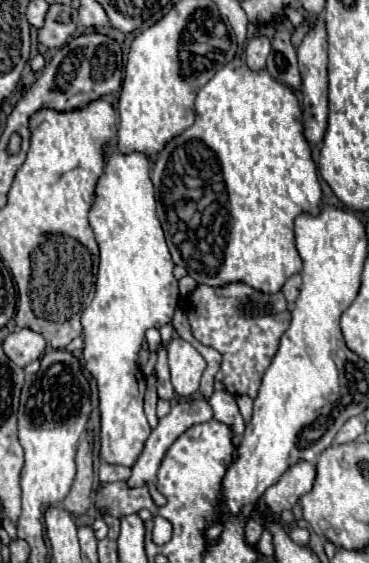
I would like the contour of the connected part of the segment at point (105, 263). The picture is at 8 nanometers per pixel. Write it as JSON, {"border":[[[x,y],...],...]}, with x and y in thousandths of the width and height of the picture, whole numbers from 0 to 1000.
{"border":[[[293,258],[287,300],[260,329],[260,357],[244,371],[244,403],[255,407],[260,432],[271,439],[271,467],[260,492],[260,524],[244,545],[222,556],[222,595],[228,595],[228,638],[233,655],[266,687],[266,726],[271,726],[271,819],[298,826],[358,829],[385,805],[390,783],[407,773],[385,712],[396,677],[374,655],[374,627],[390,606],[390,591],[407,581],[439,581],[466,570],[482,538],[482,499],[466,488],[472,467],[444,425],[444,410],[423,385],[417,332],[407,325],[407,286],[385,272],[331,275],[314,261]]]}

